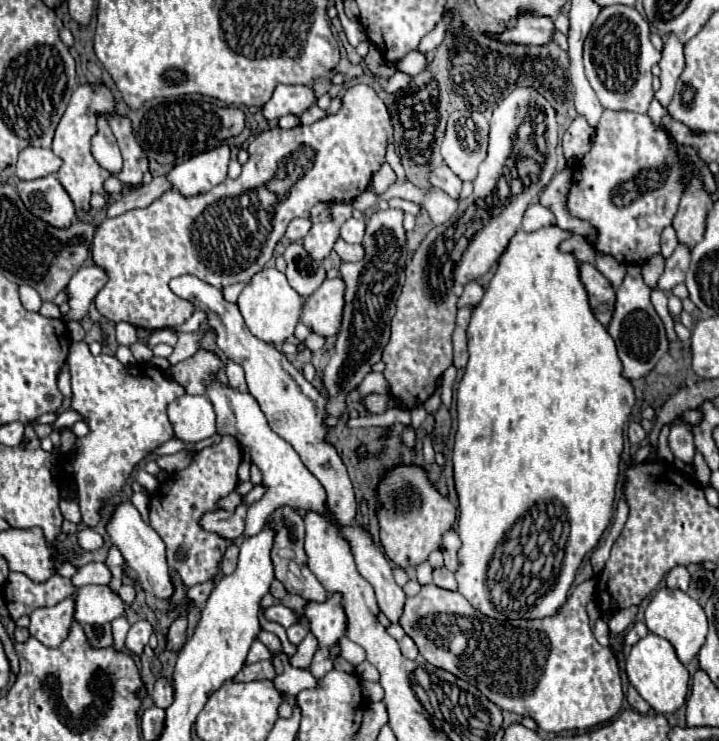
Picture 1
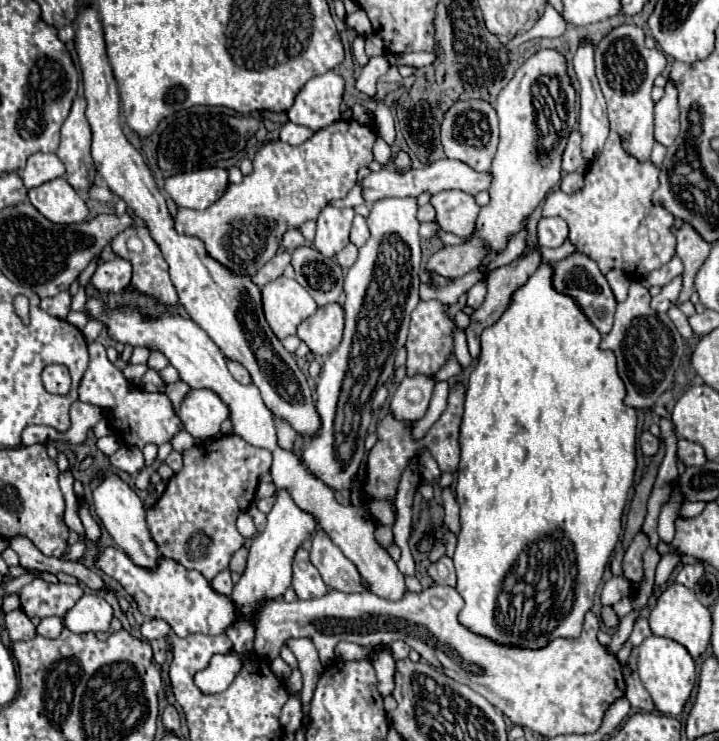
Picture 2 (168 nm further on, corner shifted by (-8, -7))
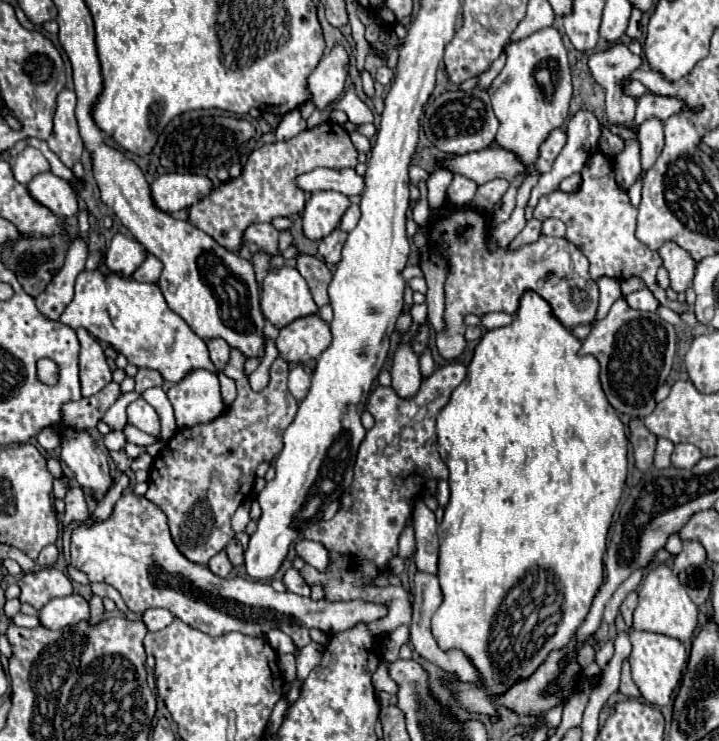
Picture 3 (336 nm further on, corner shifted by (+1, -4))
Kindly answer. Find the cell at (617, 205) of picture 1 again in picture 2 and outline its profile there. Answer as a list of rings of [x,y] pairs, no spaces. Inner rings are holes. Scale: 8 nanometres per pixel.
[[[610,130],[610,136],[606,140],[604,150],[600,156],[588,166],[586,170],[586,184],[576,194],[564,194],[560,188],[552,190],[550,196],[546,196],[542,216],[560,216],[566,220],[570,228],[570,240],[586,254],[590,256],[598,268],[606,274],[612,268],[624,270],[630,278],[642,278],[654,268],[664,266],[676,250],[676,218],[670,210],[666,210],[662,204],[652,200],[654,190],[660,186],[660,166],[656,166],[652,160],[638,162],[632,154],[628,154],[622,148],[618,132]]]

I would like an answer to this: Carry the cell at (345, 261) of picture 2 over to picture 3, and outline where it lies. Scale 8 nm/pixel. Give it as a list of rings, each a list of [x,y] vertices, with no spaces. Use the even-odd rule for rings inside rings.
[[[335,229],[335,231],[331,231],[327,237],[323,237],[319,241],[319,255],[323,257],[325,263],[329,263],[329,265],[339,263],[345,239],[347,239],[347,233],[341,231],[341,229]]]

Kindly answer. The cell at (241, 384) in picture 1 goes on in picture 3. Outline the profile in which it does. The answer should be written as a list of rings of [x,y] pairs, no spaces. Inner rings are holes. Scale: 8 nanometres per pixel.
[[[215,337],[215,339],[207,339],[207,349],[209,349],[209,357],[213,361],[213,365],[217,367],[217,371],[221,371],[221,365],[225,365],[225,361],[229,361],[229,345],[225,339]]]

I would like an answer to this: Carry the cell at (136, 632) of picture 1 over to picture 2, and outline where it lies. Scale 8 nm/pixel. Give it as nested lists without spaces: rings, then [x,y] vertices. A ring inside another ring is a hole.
[[[150,620],[150,622],[144,622],[142,624],[142,630],[140,632],[142,632],[142,638],[144,640],[158,640],[158,638],[168,636],[170,626],[164,620]]]

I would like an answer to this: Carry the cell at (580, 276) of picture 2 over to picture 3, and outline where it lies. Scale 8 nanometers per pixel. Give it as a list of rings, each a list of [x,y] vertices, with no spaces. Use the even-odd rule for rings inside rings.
[[[443,205],[437,209],[437,217],[429,227],[429,241],[441,251],[447,261],[445,279],[445,327],[437,333],[437,349],[441,357],[453,361],[459,359],[465,349],[465,323],[463,317],[469,313],[485,315],[493,311],[507,311],[515,315],[523,293],[533,291],[551,305],[553,317],[565,327],[585,325],[593,321],[599,301],[597,283],[589,277],[587,257],[567,239],[555,239],[541,235],[535,243],[521,245],[519,249],[491,249],[491,231],[487,217],[469,207],[457,209]]]

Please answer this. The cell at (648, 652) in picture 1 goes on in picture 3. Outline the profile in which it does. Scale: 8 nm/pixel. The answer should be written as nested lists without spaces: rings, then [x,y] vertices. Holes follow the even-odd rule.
[[[631,631],[631,643],[633,643],[633,651],[629,655],[631,675],[633,675],[635,685],[641,691],[643,699],[657,707],[667,705],[673,689],[681,681],[681,673],[687,663],[687,651],[685,651],[683,643],[679,639],[659,635],[659,633],[649,633],[649,631]]]

